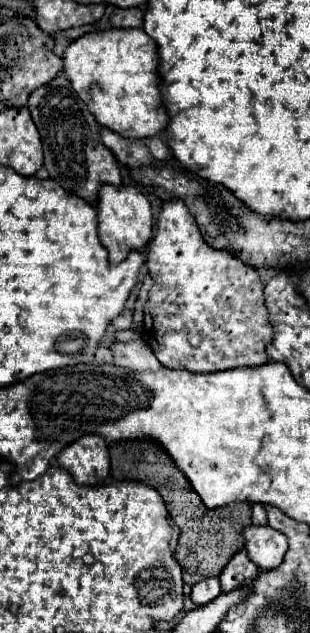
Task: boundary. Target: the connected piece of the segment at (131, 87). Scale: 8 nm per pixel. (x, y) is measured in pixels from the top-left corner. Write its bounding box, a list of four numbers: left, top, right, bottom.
[62,28,168,139]

